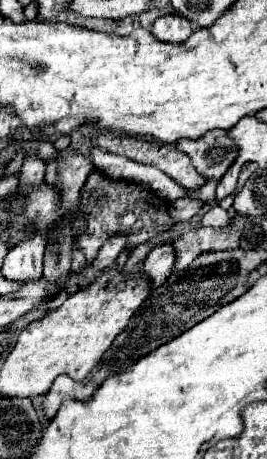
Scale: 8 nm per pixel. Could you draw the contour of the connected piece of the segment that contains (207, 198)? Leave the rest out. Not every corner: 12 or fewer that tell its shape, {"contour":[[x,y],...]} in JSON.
{"contour":[[208,179],[202,187],[190,189],[186,197],[216,207],[216,179]]}

